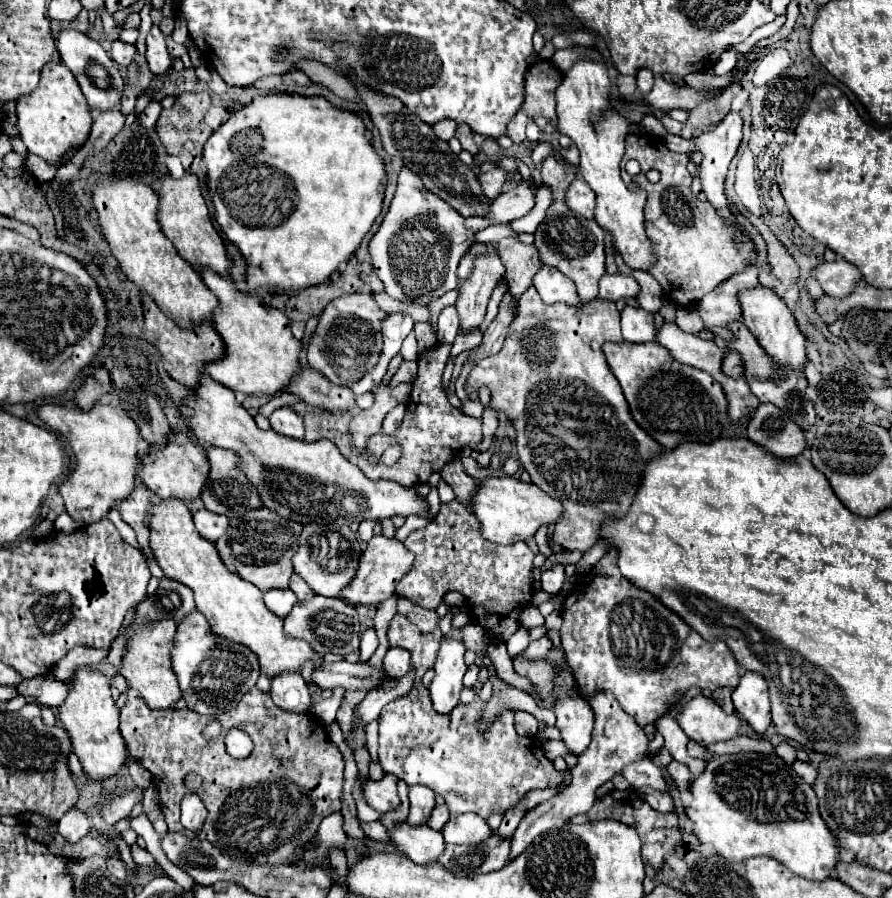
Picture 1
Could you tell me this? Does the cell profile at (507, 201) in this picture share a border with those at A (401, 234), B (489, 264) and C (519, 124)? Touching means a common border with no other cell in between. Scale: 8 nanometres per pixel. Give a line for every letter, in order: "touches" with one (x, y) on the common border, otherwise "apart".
A: touches (467, 228)
B: apart
C: apart

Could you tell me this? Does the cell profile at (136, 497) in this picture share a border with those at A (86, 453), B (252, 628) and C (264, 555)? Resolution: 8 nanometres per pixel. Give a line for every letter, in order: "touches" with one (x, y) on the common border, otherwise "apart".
A: touches (127, 495)
B: touches (148, 540)
C: apart

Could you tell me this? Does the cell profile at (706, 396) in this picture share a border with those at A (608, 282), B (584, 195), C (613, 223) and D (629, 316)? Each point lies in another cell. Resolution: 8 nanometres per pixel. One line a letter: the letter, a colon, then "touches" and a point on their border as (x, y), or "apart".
A: apart
B: apart
C: apart
D: touches (638, 342)

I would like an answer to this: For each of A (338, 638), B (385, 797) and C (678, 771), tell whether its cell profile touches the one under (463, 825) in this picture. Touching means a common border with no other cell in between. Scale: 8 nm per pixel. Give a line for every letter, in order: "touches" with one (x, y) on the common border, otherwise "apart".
A: apart
B: apart
C: apart

